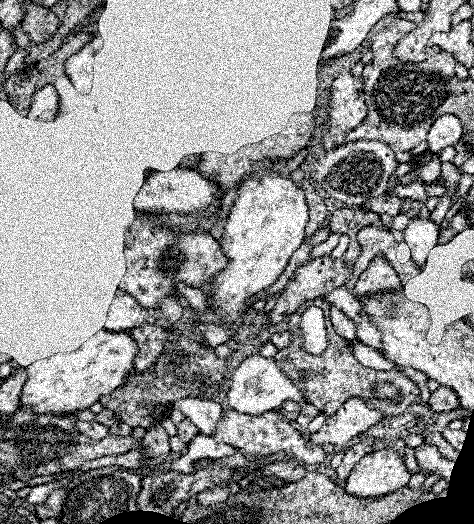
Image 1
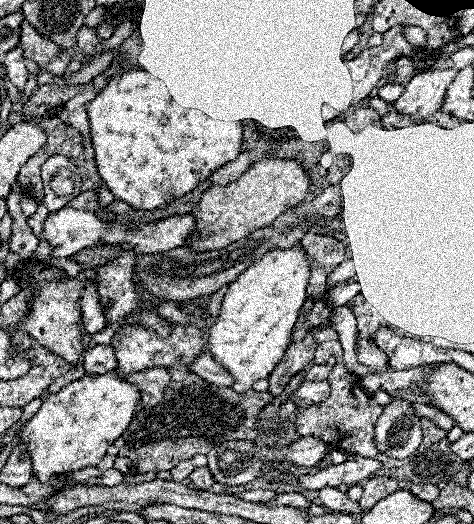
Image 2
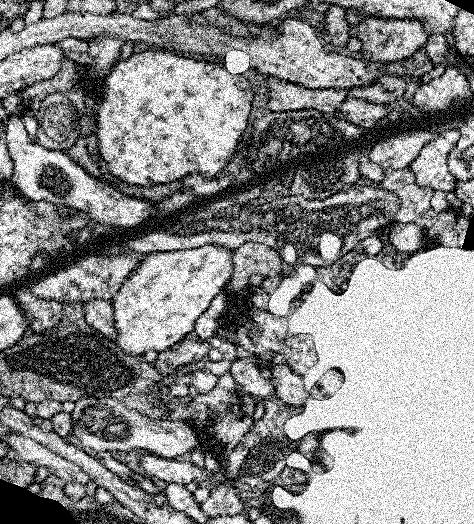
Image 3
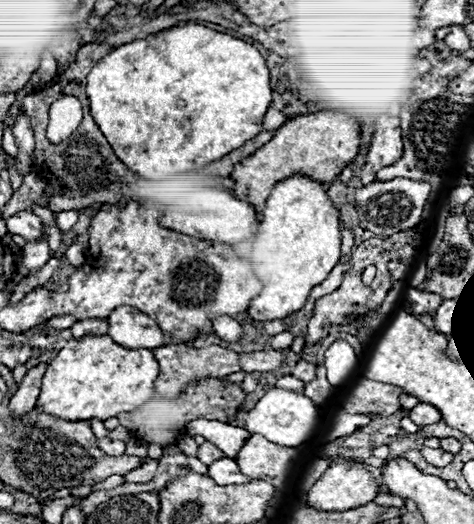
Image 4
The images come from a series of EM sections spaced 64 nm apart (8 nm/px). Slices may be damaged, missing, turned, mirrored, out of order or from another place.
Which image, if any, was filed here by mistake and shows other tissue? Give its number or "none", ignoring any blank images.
none

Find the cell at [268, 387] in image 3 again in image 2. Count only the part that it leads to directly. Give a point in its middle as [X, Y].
[343, 320]

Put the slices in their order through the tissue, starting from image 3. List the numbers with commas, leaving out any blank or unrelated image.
3, 2, 1, 4

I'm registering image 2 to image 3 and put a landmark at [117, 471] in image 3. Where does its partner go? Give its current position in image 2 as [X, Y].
[271, 501]

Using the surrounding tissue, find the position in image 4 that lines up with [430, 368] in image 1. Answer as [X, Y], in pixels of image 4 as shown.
[413, 386]

